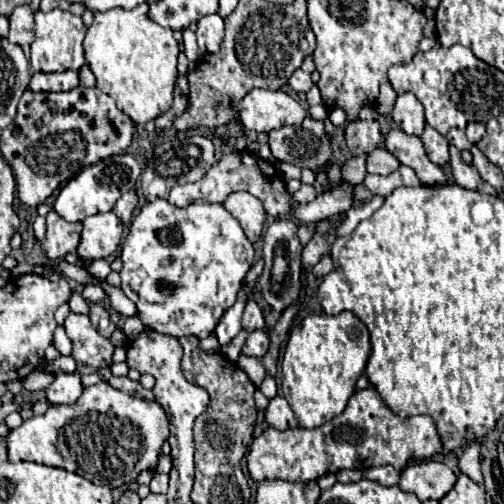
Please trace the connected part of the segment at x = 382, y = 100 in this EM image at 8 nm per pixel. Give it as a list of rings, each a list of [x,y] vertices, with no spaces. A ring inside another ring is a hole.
[[[383,83],[379,99],[377,99],[377,113],[383,115],[383,117],[389,117],[389,113],[393,111],[393,101],[395,99],[397,99],[397,93],[393,91],[391,83]]]

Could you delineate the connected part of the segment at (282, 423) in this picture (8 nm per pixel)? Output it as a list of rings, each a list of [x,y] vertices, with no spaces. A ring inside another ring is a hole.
[[[277,395],[273,399],[269,399],[269,405],[265,409],[265,419],[271,427],[275,429],[289,429],[289,427],[297,427],[297,419],[289,407],[289,403],[285,401],[285,397]]]

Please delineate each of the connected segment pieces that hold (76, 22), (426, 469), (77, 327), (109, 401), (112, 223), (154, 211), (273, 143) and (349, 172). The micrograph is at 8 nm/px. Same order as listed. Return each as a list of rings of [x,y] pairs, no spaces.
[[[51,9],[47,13],[37,11],[35,15],[35,41],[31,43],[31,69],[43,71],[43,73],[55,73],[55,71],[67,71],[67,69],[81,69],[85,65],[83,57],[83,39],[85,39],[87,27],[83,25],[81,17],[71,15],[69,11]]]
[[[421,461],[405,467],[401,471],[399,487],[403,491],[415,493],[421,501],[443,499],[455,485],[457,475],[441,461]]]
[[[71,313],[65,319],[65,329],[69,339],[73,341],[73,359],[79,365],[89,365],[93,369],[111,367],[113,357],[113,345],[109,339],[101,337],[97,329],[91,325],[87,315]]]
[[[101,381],[83,391],[83,395],[73,405],[49,405],[45,415],[35,415],[33,419],[23,421],[21,427],[11,429],[5,445],[7,445],[7,461],[35,461],[51,467],[63,467],[73,471],[95,485],[107,487],[123,487],[137,479],[137,475],[145,469],[155,469],[157,459],[161,455],[161,445],[169,437],[167,431],[167,415],[157,401],[143,401],[133,395],[125,395],[119,389],[113,389],[109,383]]]
[[[113,211],[91,215],[83,221],[81,243],[77,255],[85,261],[105,259],[117,251],[123,235],[123,223]]]
[[[155,199],[155,201],[147,203],[145,207],[141,207],[141,211],[133,217],[131,227],[129,227],[129,235],[123,241],[123,247],[121,247],[121,259],[123,259],[123,269],[121,269],[121,279],[123,281],[121,281],[121,289],[137,305],[139,319],[143,321],[145,327],[149,327],[153,331],[159,331],[159,333],[165,333],[165,335],[173,335],[173,337],[195,335],[195,337],[203,339],[203,337],[209,337],[215,331],[215,327],[217,327],[219,319],[223,317],[223,313],[237,301],[237,293],[241,291],[243,279],[245,279],[247,271],[253,265],[253,257],[255,257],[255,251],[253,251],[251,241],[245,237],[245,233],[243,233],[241,225],[237,223],[237,219],[223,205],[219,205],[219,203],[211,203],[211,205],[209,203],[193,203],[193,205],[181,209],[181,207],[171,205],[165,199]]]
[[[305,117],[301,125],[271,131],[267,143],[277,161],[293,163],[313,173],[331,159],[331,143],[325,125],[313,117]]]
[[[359,155],[357,159],[349,159],[345,165],[343,165],[343,181],[351,183],[351,185],[359,185],[363,183],[363,177],[365,177],[365,157],[367,155]]]

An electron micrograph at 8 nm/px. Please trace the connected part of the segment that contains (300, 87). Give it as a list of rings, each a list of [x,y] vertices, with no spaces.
[[[297,69],[291,77],[289,77],[289,85],[291,85],[291,89],[293,91],[309,91],[311,87],[313,87],[313,81],[311,81],[311,75],[309,73],[305,73],[305,71],[301,71],[301,69]]]

